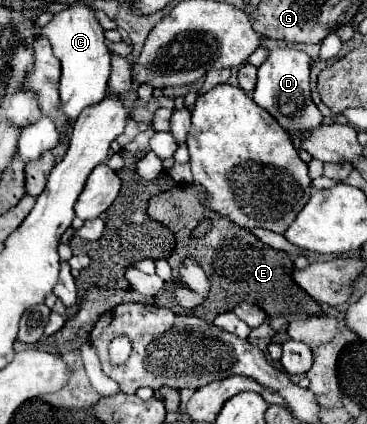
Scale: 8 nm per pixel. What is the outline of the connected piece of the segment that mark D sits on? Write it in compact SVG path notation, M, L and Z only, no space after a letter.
M272 49L268 53L266 63L258 67L258 83L252 93L252 99L256 105L266 109L280 123L280 127L286 129L286 133L292 137L296 149L302 147L300 145L302 137L308 131L322 127L324 117L310 97L310 57L304 51Z

